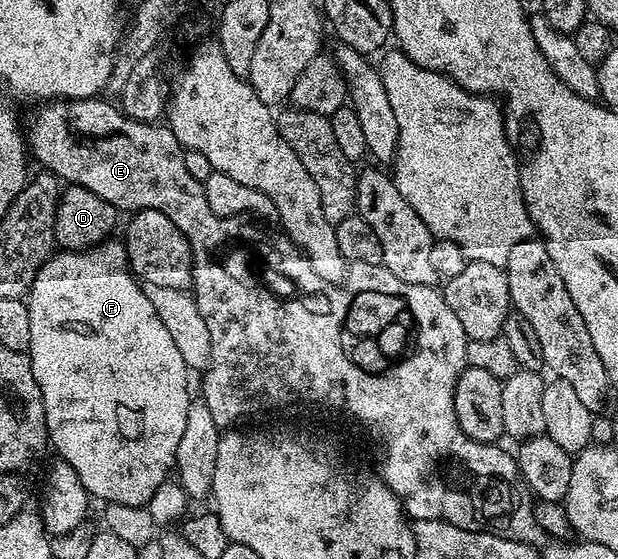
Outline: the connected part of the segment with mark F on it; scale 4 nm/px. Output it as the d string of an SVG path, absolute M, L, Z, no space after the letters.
M106 240L100 246L92 246L89 250L61 250L54 253L39 268L29 290L27 301L31 316L31 344L28 348L29 363L35 376L35 384L39 384L39 392L43 396L43 408L47 420L47 432L56 457L62 458L71 468L75 468L75 476L83 484L83 488L94 499L102 498L102 503L131 504L145 506L159 487L170 477L177 461L179 440L183 437L183 428L187 428L187 412L191 395L189 395L189 377L191 371L183 360L175 340L171 340L171 332L163 328L163 320L151 308L151 300L147 300L142 283L138 281L127 265L125 248L120 241Z

